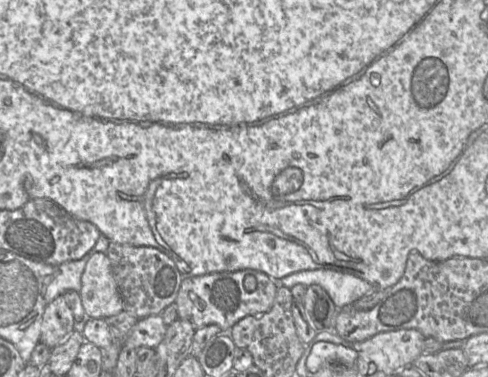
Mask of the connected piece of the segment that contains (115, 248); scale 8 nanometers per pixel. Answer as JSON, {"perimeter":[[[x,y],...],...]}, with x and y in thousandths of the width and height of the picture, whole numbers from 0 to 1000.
{"perimeter":[[[225,639],[217,668],[230,703],[254,825],[283,846],[326,836],[359,801],[375,729],[359,695],[336,668],[311,653],[277,653]]]}

